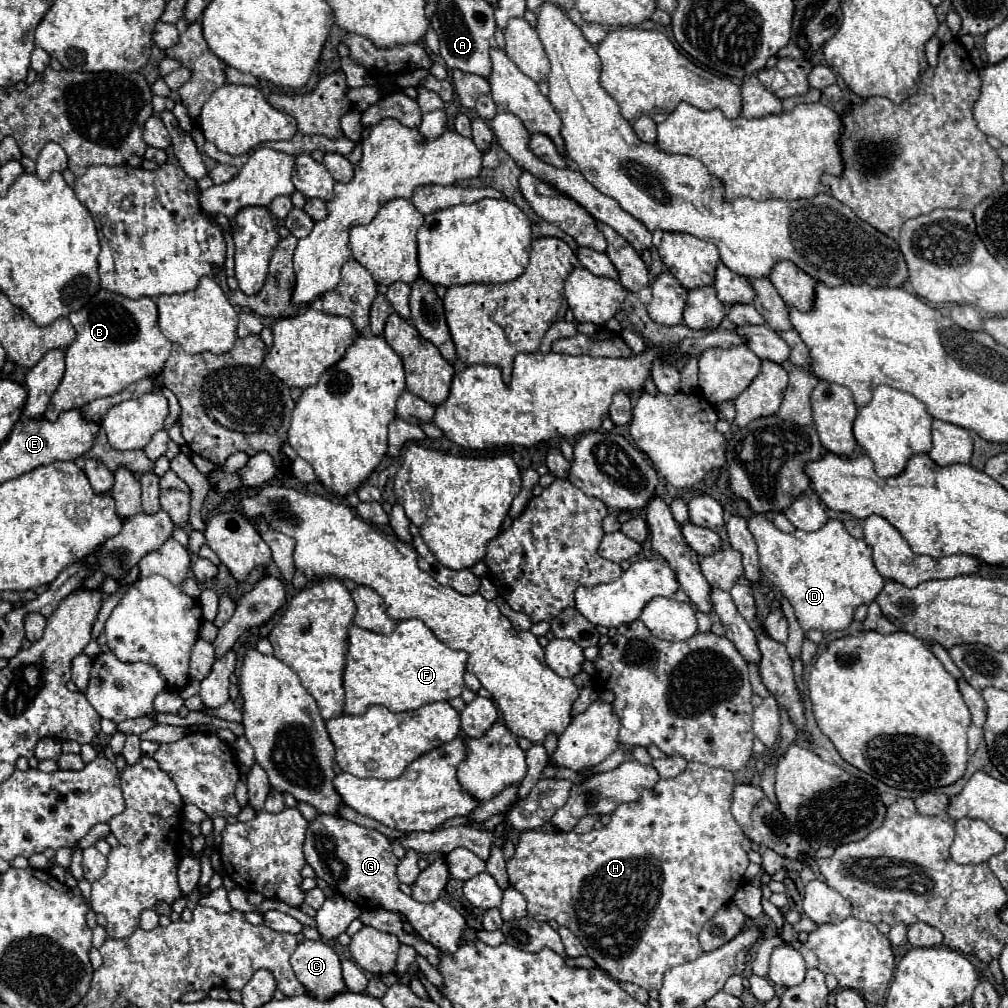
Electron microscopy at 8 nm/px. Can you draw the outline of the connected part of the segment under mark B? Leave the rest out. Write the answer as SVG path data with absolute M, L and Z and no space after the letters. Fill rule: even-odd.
M101 289L95 295L95 307L85 307L69 315L69 321L75 327L77 337L65 349L67 369L45 411L47 421L57 421L59 413L79 409L93 399L121 393L131 383L147 375L155 375L163 369L163 363L171 353L171 341L167 341L167 337L157 327L155 301L149 297L133 301L115 295L117 293Z

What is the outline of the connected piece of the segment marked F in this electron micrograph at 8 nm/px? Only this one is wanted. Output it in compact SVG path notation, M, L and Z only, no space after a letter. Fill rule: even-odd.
M419 619L399 621L395 631L389 635L351 625L347 637L347 665L343 671L343 711L347 715L363 715L371 705L383 705L393 713L411 711L425 703L449 701L459 697L463 691L467 653L449 649Z

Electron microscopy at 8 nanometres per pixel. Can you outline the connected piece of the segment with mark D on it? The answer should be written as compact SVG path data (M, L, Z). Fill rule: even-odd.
M755 515L749 519L749 531L757 541L761 573L789 599L801 629L839 631L853 621L859 605L875 601L885 585L885 579L875 569L871 547L847 533L841 521L829 519L819 531L783 533L773 523Z

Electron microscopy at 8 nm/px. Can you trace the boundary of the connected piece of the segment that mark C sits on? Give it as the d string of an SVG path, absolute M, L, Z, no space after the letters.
M305 939L299 943L291 957L291 967L305 991L315 993L315 997L327 997L327 993L347 989L339 957L323 941Z

